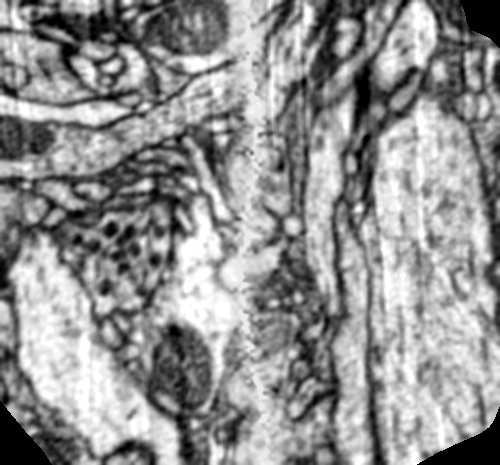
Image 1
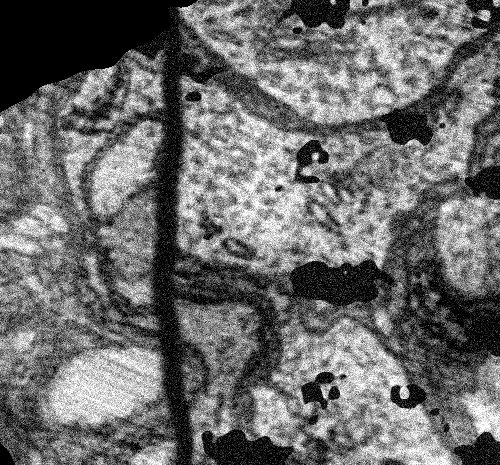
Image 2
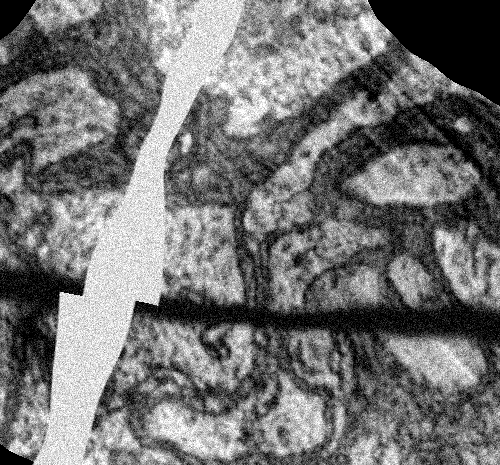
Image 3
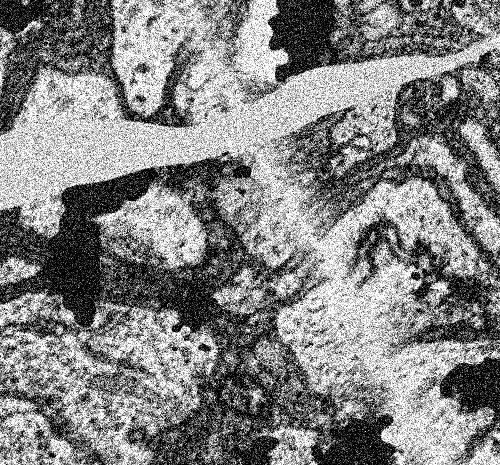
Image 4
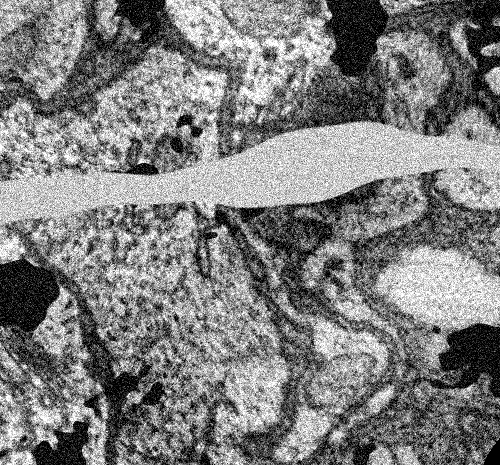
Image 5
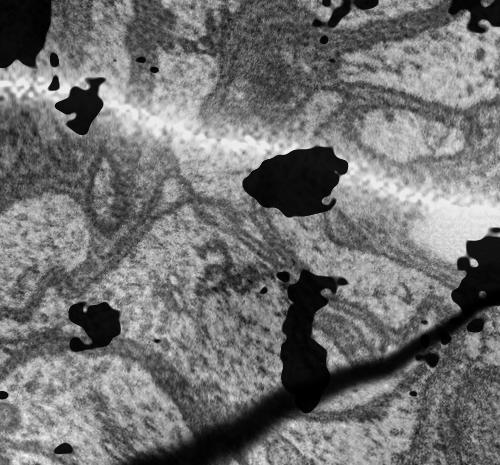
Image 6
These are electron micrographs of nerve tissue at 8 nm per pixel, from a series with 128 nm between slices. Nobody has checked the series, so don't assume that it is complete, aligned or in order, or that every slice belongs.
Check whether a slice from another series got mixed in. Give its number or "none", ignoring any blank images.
1

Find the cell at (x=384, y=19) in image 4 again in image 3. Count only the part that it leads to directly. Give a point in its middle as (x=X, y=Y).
(x=363, y=457)

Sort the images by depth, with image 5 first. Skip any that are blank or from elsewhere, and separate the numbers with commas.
5, 2, 6, 3, 4

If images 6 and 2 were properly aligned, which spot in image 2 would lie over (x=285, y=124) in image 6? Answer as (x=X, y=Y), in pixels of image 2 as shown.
(x=253, y=406)

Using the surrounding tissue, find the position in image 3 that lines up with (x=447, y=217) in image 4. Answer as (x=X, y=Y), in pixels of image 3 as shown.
(x=196, y=377)

